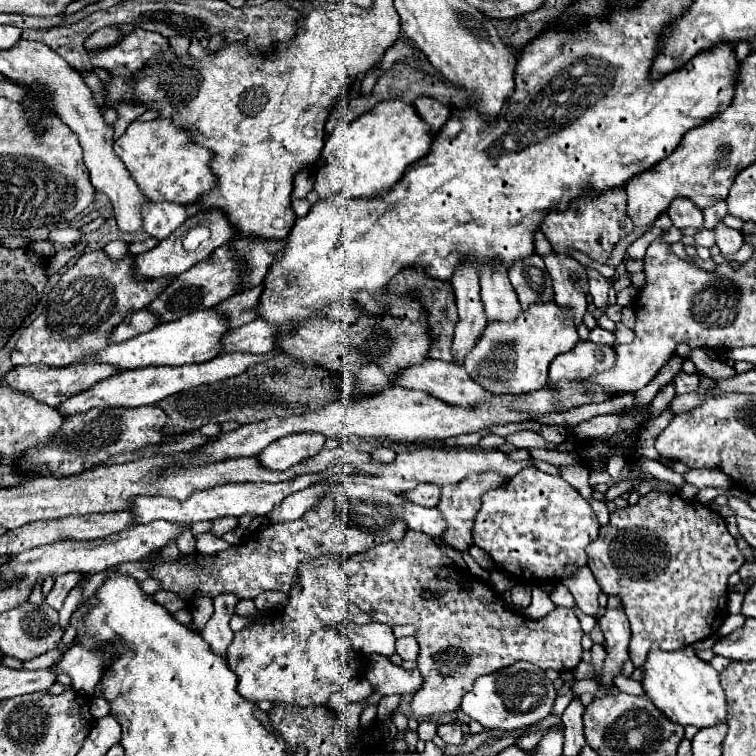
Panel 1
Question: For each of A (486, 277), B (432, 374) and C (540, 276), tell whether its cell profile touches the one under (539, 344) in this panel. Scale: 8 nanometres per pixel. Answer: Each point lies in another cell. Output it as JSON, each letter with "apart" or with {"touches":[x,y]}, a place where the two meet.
{"A":{"touches":[505,321]},"B":{"touches":[474,380]},"C":{"touches":[537,302]}}

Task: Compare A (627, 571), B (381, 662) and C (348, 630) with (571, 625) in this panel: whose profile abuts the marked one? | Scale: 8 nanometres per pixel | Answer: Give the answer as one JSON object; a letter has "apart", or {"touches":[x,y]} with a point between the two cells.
{"A":"apart","B":{"touches":[422,680]},"C":{"touches":[384,623]}}

